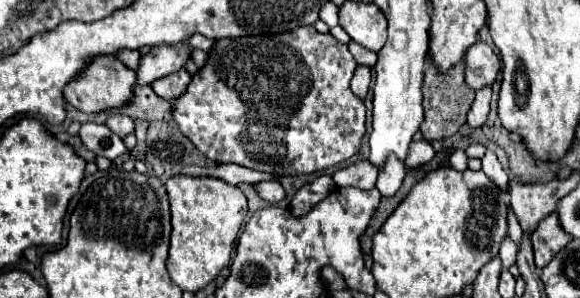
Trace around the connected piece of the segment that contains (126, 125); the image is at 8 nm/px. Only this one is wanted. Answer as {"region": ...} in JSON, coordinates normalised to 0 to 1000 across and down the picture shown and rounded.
{"region":[[[209,379],[191,386],[191,393],[184,399],[184,413],[181,413],[181,419],[184,419],[198,453],[205,453],[209,466],[233,440],[233,413],[229,413],[219,386],[209,386]]]}

